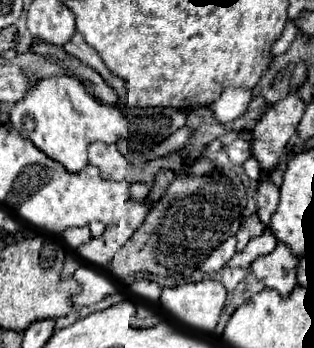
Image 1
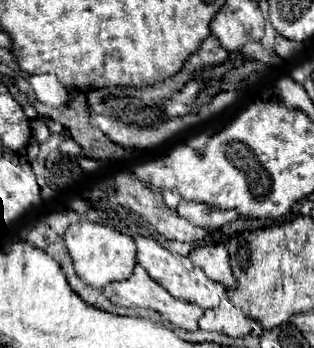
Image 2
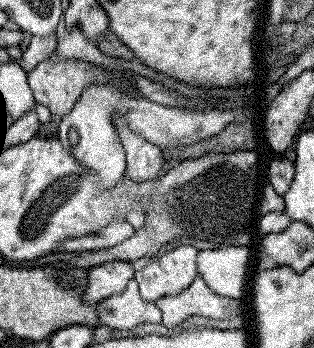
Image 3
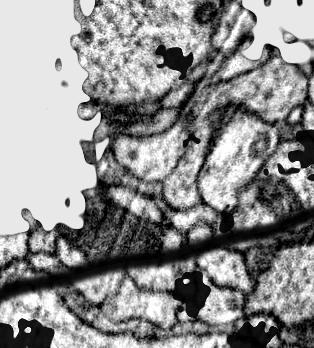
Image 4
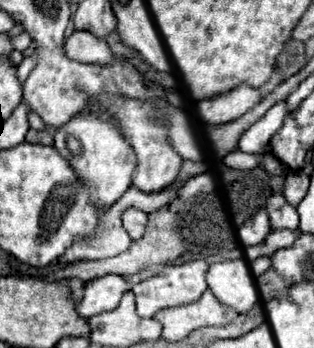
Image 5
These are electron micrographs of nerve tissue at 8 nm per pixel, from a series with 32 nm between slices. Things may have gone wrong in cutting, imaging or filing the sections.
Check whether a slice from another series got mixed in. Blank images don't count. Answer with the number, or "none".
none

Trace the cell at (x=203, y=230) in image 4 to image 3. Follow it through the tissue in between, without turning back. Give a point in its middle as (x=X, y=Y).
(x=136, y=218)

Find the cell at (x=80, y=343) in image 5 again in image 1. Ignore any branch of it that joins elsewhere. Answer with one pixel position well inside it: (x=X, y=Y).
(x=35, y=336)

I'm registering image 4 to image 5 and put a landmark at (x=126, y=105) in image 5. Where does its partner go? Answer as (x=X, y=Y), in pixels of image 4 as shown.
(x=208, y=124)

